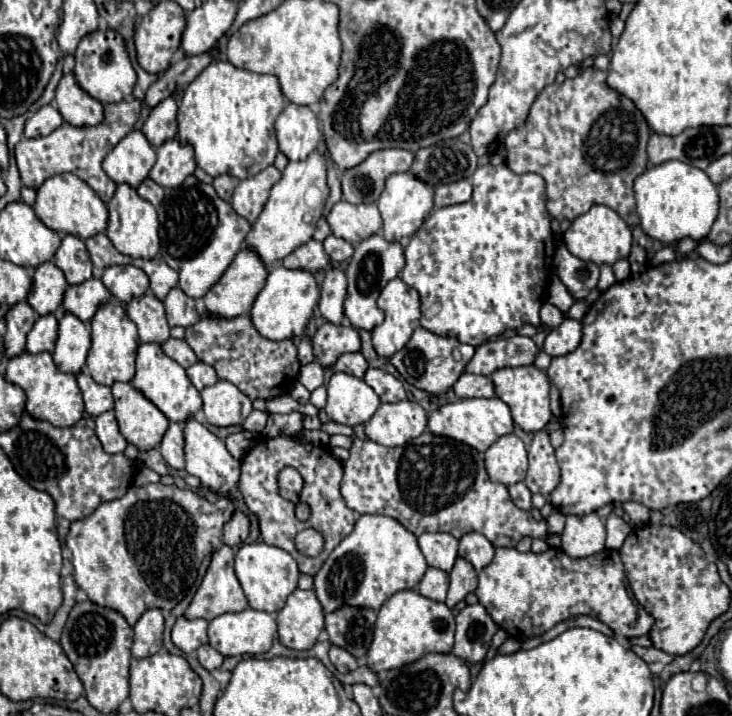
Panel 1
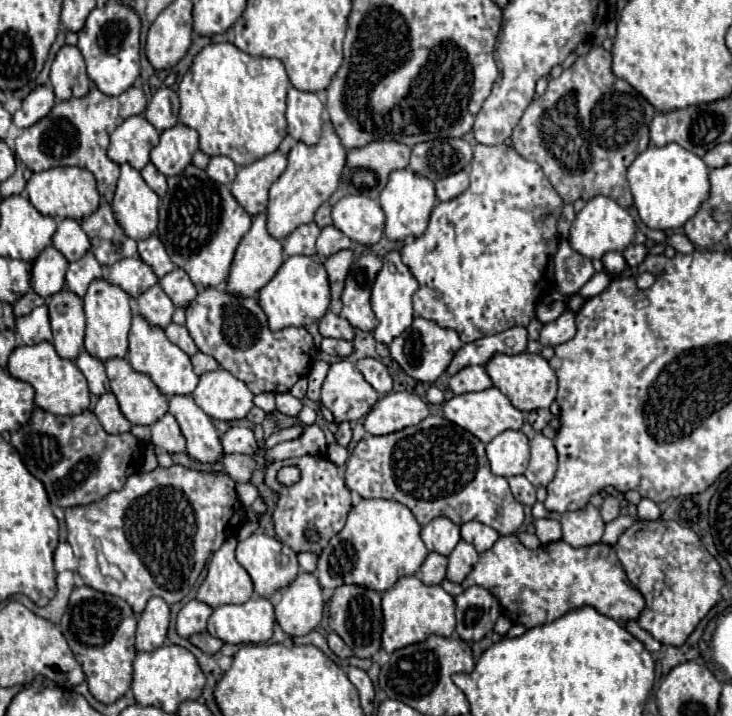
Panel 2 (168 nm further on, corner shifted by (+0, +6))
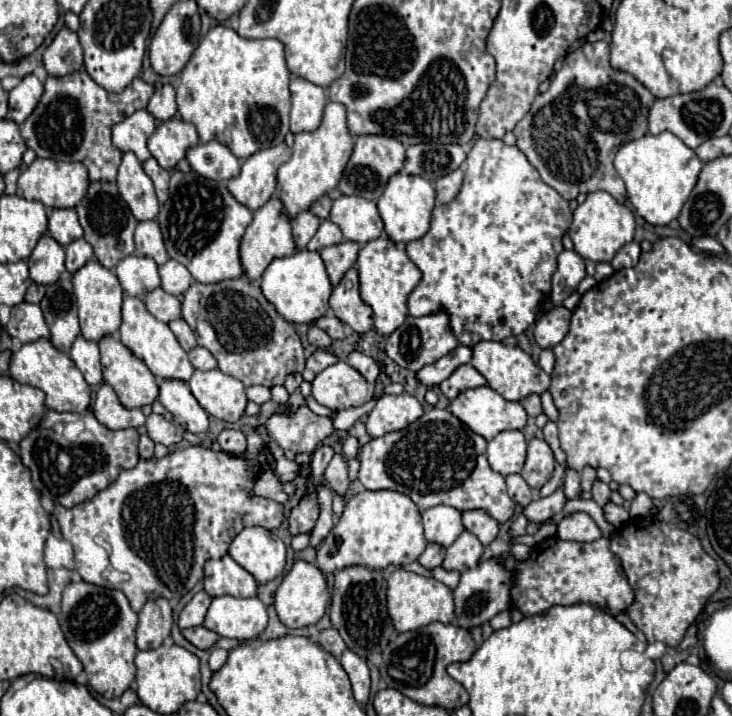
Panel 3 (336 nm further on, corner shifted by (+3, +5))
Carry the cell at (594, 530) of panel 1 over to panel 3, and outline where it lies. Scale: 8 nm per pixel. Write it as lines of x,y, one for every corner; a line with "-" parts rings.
575,512
565,516
557,524
557,538
569,540
569,542
593,542
601,536
599,526
595,520
585,512

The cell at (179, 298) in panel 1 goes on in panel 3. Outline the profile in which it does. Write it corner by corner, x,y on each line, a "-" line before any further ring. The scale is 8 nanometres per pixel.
167,260
165,264
161,264
159,274
161,274
161,288
173,296
181,296
191,286
193,280
189,270
177,260

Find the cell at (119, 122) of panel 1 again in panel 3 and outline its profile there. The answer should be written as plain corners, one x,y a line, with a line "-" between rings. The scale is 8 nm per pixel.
81,68
67,76
47,76
45,92
33,114
21,124
21,136
39,158
81,162
89,170
89,180
113,182
121,164
121,152
111,142
111,128
147,106
153,86
135,78
123,92
113,94
95,84

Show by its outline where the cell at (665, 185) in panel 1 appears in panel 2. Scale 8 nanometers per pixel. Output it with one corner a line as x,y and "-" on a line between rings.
670,143
666,147
650,145
628,167
628,181
640,219
650,229
660,231
682,227
688,219
696,215
696,209
700,209
700,205
710,197
708,167
698,155
686,151
676,143

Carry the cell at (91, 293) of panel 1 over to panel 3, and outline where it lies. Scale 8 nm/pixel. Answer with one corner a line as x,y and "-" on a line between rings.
77,238
73,240
69,246
65,246
65,252
67,252
67,270
73,274
75,270
79,270
87,260
93,258
93,248
89,246
89,242
85,242
83,238

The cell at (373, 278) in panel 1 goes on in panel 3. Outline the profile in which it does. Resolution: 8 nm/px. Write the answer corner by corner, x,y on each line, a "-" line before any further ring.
351,268
341,278
339,286
333,288
333,294
329,298
329,308
333,308
333,314
341,322
351,326
351,330
359,334
373,328
373,310
359,296
359,276
355,268

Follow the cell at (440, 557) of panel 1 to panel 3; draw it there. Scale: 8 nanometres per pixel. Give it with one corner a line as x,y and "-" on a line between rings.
433,506
425,510
423,524
427,542
437,542
445,548
449,548
465,530
461,522
461,512
453,510
453,506

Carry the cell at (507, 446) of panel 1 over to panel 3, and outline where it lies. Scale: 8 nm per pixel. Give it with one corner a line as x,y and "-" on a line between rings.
505,430
497,434
487,446
489,466
501,476
509,476
521,472
525,464
527,440
521,430

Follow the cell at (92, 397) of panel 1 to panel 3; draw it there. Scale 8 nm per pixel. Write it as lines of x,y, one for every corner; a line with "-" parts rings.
81,334
73,342
69,350
69,358
75,362
75,366
83,372
87,384
101,384
101,362
99,362
99,348
97,342
85,340

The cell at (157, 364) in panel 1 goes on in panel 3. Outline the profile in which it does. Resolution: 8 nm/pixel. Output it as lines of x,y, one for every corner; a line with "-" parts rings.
125,296
123,298
123,306
121,306
121,328
119,328
119,336
121,342
139,358
145,360
145,364
149,366
149,370
153,372
153,376
157,380
165,380
165,378
177,378
177,380
189,380
193,374
193,366
187,358
187,352
181,348
181,344
177,342
175,334
169,330
169,326
157,318
153,318
153,314
149,314
149,310
145,308
145,302
141,298
131,298

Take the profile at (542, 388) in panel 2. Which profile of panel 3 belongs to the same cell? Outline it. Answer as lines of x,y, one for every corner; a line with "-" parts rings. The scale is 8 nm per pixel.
479,342
477,346
473,346
473,356
469,364
485,376
487,384
495,392
499,392
507,400
521,400
533,392
543,394
551,384
551,376
541,370
527,352
523,352
519,346
505,346
503,342

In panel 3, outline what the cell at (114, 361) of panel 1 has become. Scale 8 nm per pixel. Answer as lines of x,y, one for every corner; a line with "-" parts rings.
91,258
85,266
81,266
71,276
73,292
79,306
79,322
81,322
81,334
87,340
101,340
107,334
115,334
121,326
121,300
123,300
123,288
115,276
115,272
105,270
95,258

